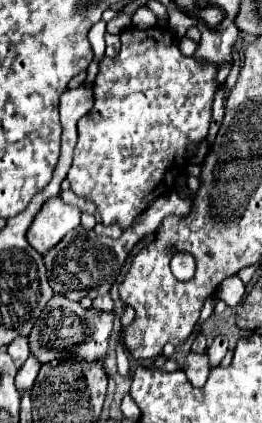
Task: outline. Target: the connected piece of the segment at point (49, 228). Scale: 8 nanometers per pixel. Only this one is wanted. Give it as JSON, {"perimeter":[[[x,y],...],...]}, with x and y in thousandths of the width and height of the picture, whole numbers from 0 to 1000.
{"perimeter":[[[202,463],[141,501],[134,520],[103,544],[103,572],[149,596],[179,596],[202,577],[225,577],[240,558],[294,539],[309,525],[309,496],[294,487],[248,482],[233,463]]]}

